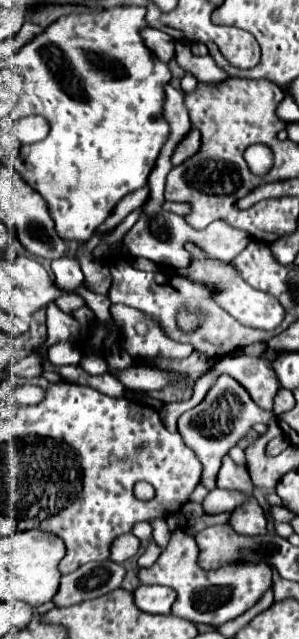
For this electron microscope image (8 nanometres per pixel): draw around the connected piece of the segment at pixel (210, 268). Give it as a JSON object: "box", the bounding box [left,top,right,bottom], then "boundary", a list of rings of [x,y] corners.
{"box":[179,244,283,329],"boundary":[[[187,244],[186,249],[191,253],[192,261],[189,269],[179,270],[179,274],[195,281],[205,281],[217,289],[217,299],[223,303],[223,309],[233,313],[235,319],[239,319],[243,325],[259,327],[259,329],[275,329],[283,319],[283,307],[279,301],[263,291],[255,291],[253,287],[245,285],[245,281],[235,273],[231,262],[225,262],[209,257],[201,249],[193,244]]]}

